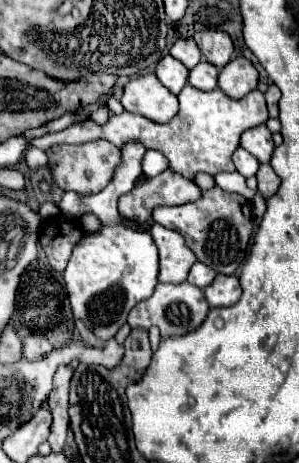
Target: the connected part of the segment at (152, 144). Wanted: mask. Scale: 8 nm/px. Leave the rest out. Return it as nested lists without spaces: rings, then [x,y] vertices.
[[[185,85],[179,93],[179,113],[169,123],[153,123],[141,115],[125,111],[121,115],[111,115],[105,125],[97,125],[91,119],[73,123],[65,131],[33,139],[31,145],[39,149],[49,149],[61,143],[81,144],[105,139],[117,147],[123,147],[129,141],[137,141],[145,145],[145,149],[155,149],[163,153],[169,161],[169,169],[173,169],[175,173],[187,179],[195,179],[195,175],[199,173],[217,175],[223,171],[233,171],[235,165],[231,161],[231,155],[239,147],[241,133],[251,127],[265,125],[267,119],[267,103],[259,89],[253,89],[243,99],[231,99],[221,89],[199,91],[191,85]]]

